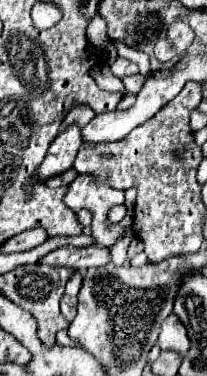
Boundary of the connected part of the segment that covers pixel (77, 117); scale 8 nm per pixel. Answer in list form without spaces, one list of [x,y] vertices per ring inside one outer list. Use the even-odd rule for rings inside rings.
[[[79,105],[79,107],[73,107],[69,113],[67,113],[67,117],[63,119],[63,123],[61,123],[61,127],[59,127],[59,133],[65,129],[65,127],[69,127],[71,123],[75,123],[75,125],[79,125],[81,129],[87,125],[87,121],[91,121],[91,117],[93,117],[95,113],[89,109],[89,107],[85,107],[85,105]]]

